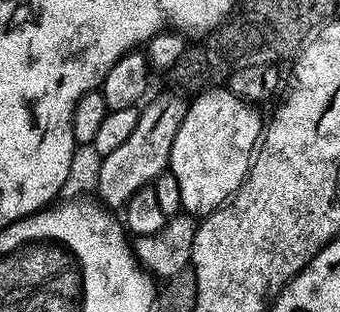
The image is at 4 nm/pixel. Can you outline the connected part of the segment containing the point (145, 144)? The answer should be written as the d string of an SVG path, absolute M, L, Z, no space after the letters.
M166 91L152 99L141 108L138 124L136 129L132 129L128 141L124 141L120 149L112 149L112 153L101 156L102 164L98 167L98 191L111 208L125 208L126 202L138 187L153 184L158 174L169 168L172 141L176 141L176 133L180 133L180 125L190 108L190 99L177 95L174 91Z

